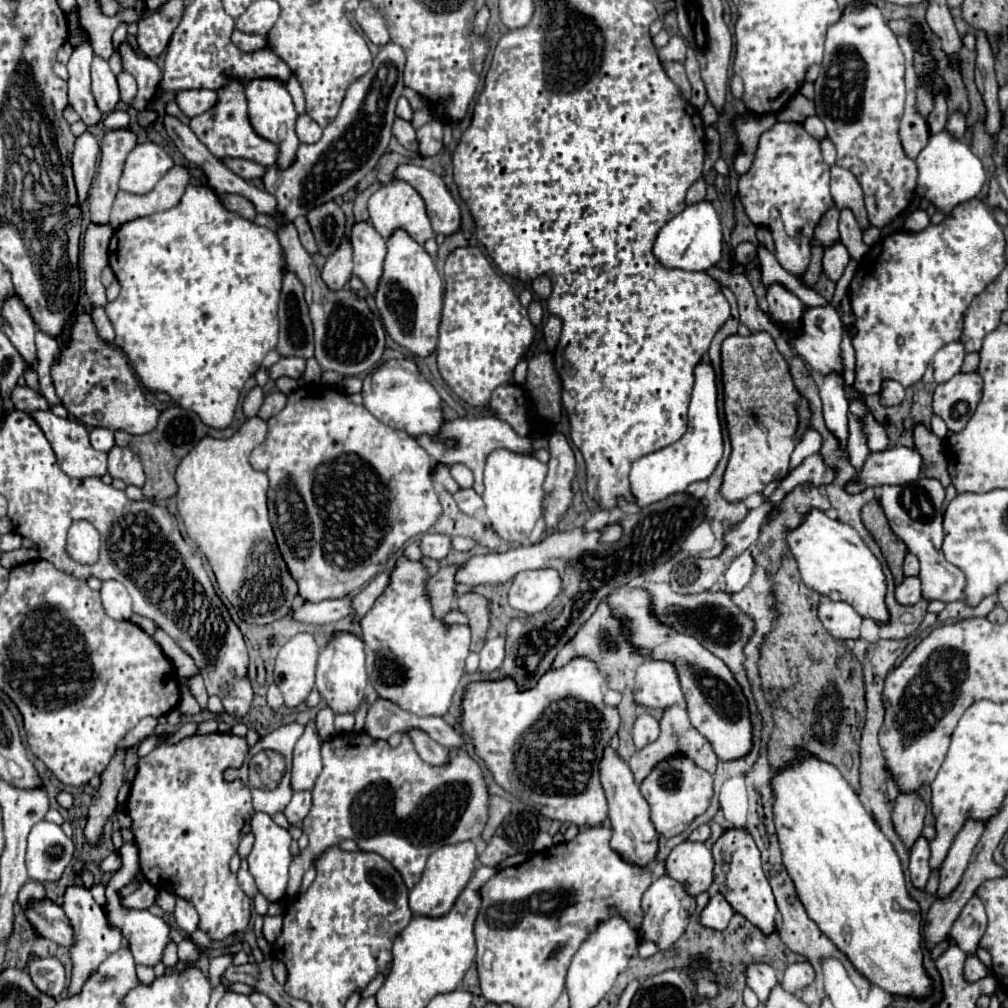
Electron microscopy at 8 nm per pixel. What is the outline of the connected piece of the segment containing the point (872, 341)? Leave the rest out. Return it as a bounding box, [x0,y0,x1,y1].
[849,199,1005,395]

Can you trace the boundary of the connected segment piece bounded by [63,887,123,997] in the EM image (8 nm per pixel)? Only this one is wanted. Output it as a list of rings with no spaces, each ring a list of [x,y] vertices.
[[[69,887],[65,891],[63,911],[75,933],[75,945],[71,945],[71,949],[69,949],[71,961],[73,961],[73,973],[71,973],[71,983],[69,983],[69,991],[67,991],[67,997],[73,997],[75,993],[79,993],[79,989],[85,985],[85,981],[91,977],[91,973],[99,967],[99,963],[103,963],[111,953],[115,953],[121,947],[123,935],[121,935],[121,929],[115,929],[107,921],[103,909],[95,903],[89,889],[85,889],[85,887]]]

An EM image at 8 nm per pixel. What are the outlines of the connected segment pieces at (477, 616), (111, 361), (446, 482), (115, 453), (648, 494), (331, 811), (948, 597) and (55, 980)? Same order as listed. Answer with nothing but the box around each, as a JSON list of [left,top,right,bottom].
[[457,591,489,651],[53,313,159,435],[431,465,459,493],[109,447,145,487],[629,363,723,507],[287,731,487,897],[879,479,965,603],[29,957,67,997]]

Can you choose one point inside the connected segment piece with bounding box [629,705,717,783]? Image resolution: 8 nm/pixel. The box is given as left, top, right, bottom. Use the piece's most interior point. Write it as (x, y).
(678, 737)

